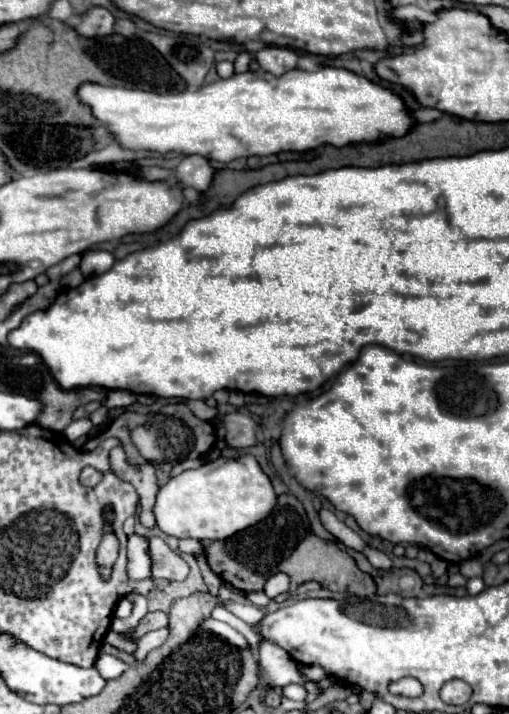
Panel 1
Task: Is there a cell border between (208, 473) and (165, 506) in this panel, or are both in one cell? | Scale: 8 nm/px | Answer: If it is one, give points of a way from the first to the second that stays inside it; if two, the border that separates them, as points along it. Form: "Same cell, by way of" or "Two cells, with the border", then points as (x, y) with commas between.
Same cell, by way of (185, 484)

